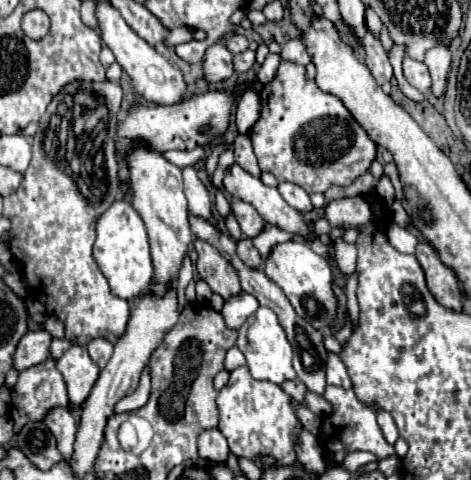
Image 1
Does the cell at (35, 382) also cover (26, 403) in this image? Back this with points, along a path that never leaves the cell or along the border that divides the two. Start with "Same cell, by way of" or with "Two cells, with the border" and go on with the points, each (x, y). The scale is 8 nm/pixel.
Same cell, by way of (30, 390)

